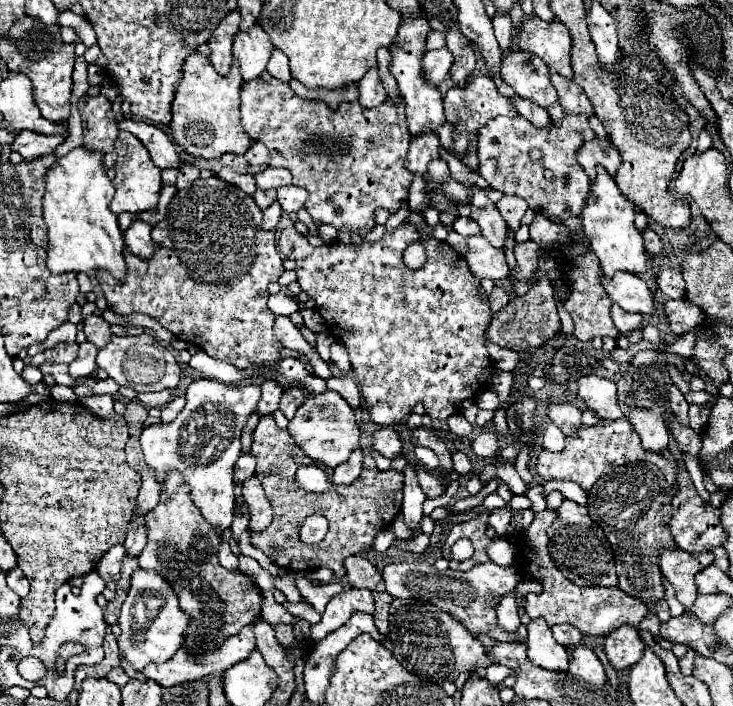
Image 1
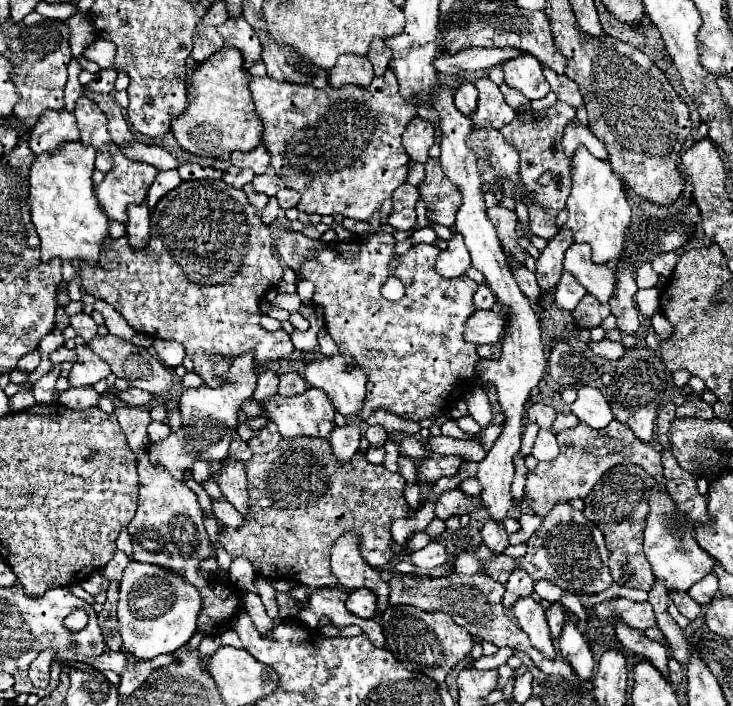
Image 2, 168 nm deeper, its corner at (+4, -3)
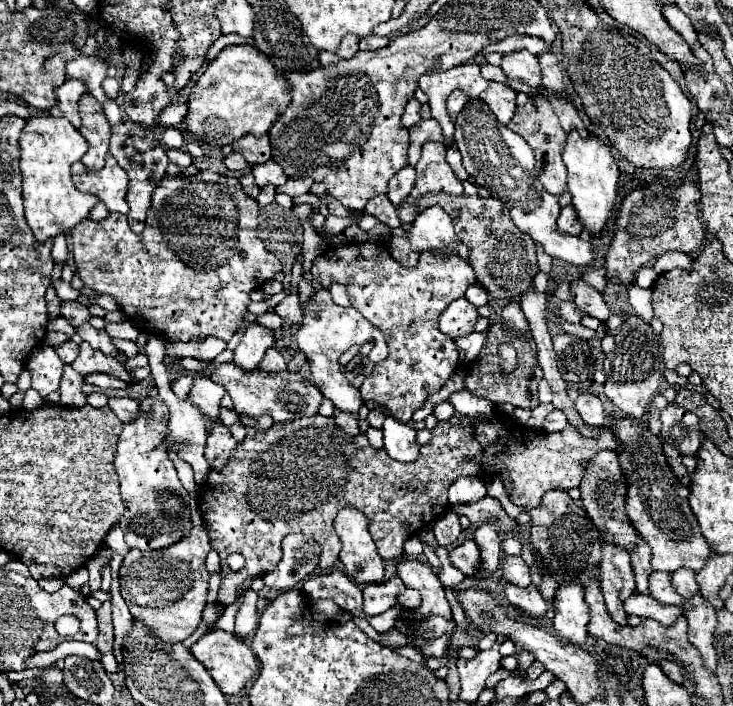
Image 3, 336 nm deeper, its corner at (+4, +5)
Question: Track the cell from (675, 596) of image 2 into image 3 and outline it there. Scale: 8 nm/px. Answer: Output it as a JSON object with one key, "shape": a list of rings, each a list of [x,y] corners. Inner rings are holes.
{"shape":[[[654,572],[650,576],[650,594],[662,604],[674,604],[684,608],[686,600],[670,584],[670,572]]]}

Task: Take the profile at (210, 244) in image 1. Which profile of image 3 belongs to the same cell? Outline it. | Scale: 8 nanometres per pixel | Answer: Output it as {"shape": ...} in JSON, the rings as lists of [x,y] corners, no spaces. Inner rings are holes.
{"shape":[[[200,170],[194,176],[186,176],[186,178],[166,174],[152,192],[152,206],[148,208],[146,228],[144,228],[142,234],[134,234],[128,228],[128,222],[126,222],[124,214],[110,214],[102,222],[94,222],[94,220],[88,218],[88,220],[82,220],[82,224],[76,224],[74,232],[72,232],[72,246],[74,246],[72,254],[76,256],[74,260],[76,260],[78,276],[84,282],[84,286],[90,286],[98,294],[110,294],[112,298],[116,298],[118,308],[124,312],[124,316],[128,320],[138,318],[138,320],[144,320],[150,326],[150,328],[138,328],[138,330],[148,332],[148,334],[158,336],[158,338],[164,338],[164,340],[188,342],[192,338],[206,338],[206,336],[218,336],[222,340],[230,340],[232,334],[236,332],[236,326],[240,326],[240,322],[244,322],[244,318],[248,314],[250,292],[256,290],[256,288],[262,288],[268,280],[272,280],[282,270],[280,260],[270,250],[266,250],[264,240],[258,238],[258,202],[242,192],[242,186],[240,186],[238,178],[226,178],[226,176],[216,174],[212,170]]]}

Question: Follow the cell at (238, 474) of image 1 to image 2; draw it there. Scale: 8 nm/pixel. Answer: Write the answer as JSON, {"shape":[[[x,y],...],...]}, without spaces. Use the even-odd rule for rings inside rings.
{"shape":[[[234,434],[234,440],[232,440],[232,444],[230,444],[230,458],[246,462],[250,456],[252,456],[252,452],[250,452],[248,444],[246,444],[238,434]]]}

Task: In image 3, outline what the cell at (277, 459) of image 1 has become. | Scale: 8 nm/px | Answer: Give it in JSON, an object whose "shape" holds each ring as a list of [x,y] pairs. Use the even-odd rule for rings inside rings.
{"shape":[[[498,410],[494,412],[494,416],[486,416],[486,420],[470,420],[470,418],[462,418],[460,414],[456,414],[456,416],[452,416],[452,418],[446,420],[446,422],[438,422],[436,428],[432,430],[432,440],[430,440],[430,444],[422,446],[418,460],[416,460],[416,462],[408,462],[408,464],[406,464],[406,462],[392,460],[390,456],[386,456],[386,450],[384,450],[384,448],[382,448],[382,450],[374,450],[374,448],[368,444],[366,434],[358,434],[356,438],[346,436],[346,434],[334,424],[334,420],[332,420],[332,418],[326,418],[326,416],[312,416],[312,418],[304,418],[304,420],[292,420],[292,422],[288,422],[288,424],[274,424],[274,426],[272,426],[270,430],[266,430],[266,432],[260,432],[260,430],[256,430],[256,428],[250,428],[250,426],[248,426],[246,430],[248,430],[248,432],[246,432],[246,434],[248,434],[246,440],[238,444],[238,448],[236,448],[234,456],[230,456],[230,462],[226,464],[226,468],[222,468],[220,472],[218,472],[218,470],[212,470],[210,476],[208,476],[208,480],[206,480],[206,484],[202,484],[202,490],[198,492],[202,518],[204,518],[204,522],[210,526],[210,532],[212,532],[212,534],[210,534],[210,542],[212,542],[212,546],[218,550],[218,556],[220,556],[220,560],[222,560],[222,586],[220,586],[220,592],[218,592],[218,602],[224,604],[224,606],[228,606],[228,604],[232,604],[232,602],[236,600],[238,590],[240,590],[240,588],[246,588],[250,578],[254,578],[254,576],[264,576],[264,574],[272,572],[272,570],[278,566],[278,562],[280,562],[280,558],[282,558],[282,540],[284,540],[284,536],[288,536],[290,532],[302,532],[302,534],[314,538],[314,540],[322,546],[320,564],[316,566],[316,572],[328,572],[330,568],[334,568],[341,550],[341,542],[336,532],[334,532],[332,522],[334,522],[338,510],[342,510],[342,508],[358,508],[358,510],[368,518],[370,534],[372,534],[372,540],[376,542],[376,548],[378,548],[380,558],[382,558],[382,560],[390,560],[390,558],[402,556],[404,542],[406,542],[408,538],[412,538],[412,536],[416,536],[420,530],[428,528],[434,520],[438,520],[438,518],[448,510],[446,492],[448,492],[448,486],[452,484],[452,480],[456,480],[458,476],[472,476],[472,474],[476,474],[476,476],[482,476],[482,478],[488,480],[492,474],[502,476],[502,470],[508,468],[508,470],[510,470],[510,476],[512,476],[512,482],[514,482],[514,492],[510,494],[510,500],[512,500],[516,506],[522,506],[522,508],[538,508],[538,504],[542,502],[542,496],[544,496],[548,490],[566,490],[566,492],[568,492],[568,490],[580,486],[580,482],[582,482],[582,478],[584,478],[584,474],[586,474],[586,466],[584,466],[582,462],[590,462],[590,460],[596,458],[596,454],[602,452],[602,450],[622,452],[622,448],[624,448],[622,440],[620,440],[620,438],[614,434],[614,430],[608,428],[608,426],[594,426],[592,430],[598,430],[598,436],[596,436],[596,438],[586,438],[586,436],[582,436],[582,434],[580,434],[576,428],[572,428],[572,426],[564,428],[562,432],[546,434],[546,432],[542,432],[542,430],[530,430],[530,428],[526,428],[526,426],[514,422],[510,416],[504,416],[504,414],[498,412]],[[234,552],[238,552],[238,554],[242,554],[242,556],[246,558],[246,566],[244,566],[242,570],[238,570],[238,572],[234,572],[234,570],[226,564],[226,558],[228,558],[230,554],[234,554]]]}

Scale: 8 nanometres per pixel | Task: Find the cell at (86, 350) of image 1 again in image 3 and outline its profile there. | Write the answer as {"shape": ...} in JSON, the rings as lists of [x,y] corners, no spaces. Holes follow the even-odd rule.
{"shape":[[[82,342],[80,344],[80,354],[78,358],[72,362],[72,368],[86,376],[86,374],[94,374],[94,372],[104,372],[104,374],[112,374],[112,376],[118,376],[120,380],[126,380],[126,382],[132,382],[130,378],[130,372],[124,368],[124,364],[120,360],[114,360],[110,356],[106,356],[104,352],[100,350],[94,350],[90,344]]]}

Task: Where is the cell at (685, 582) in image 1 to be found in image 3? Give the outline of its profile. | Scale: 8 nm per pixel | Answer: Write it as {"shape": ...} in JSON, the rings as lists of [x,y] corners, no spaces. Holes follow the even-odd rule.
{"shape":[[[618,420],[612,424],[612,428],[616,436],[624,442],[624,450],[618,456],[622,472],[626,472],[628,478],[626,512],[634,528],[652,548],[652,568],[664,572],[690,568],[694,572],[700,572],[706,566],[712,550],[706,540],[702,540],[698,520],[688,506],[690,488],[682,486],[670,470],[662,452],[660,438],[648,430],[646,420]]]}

